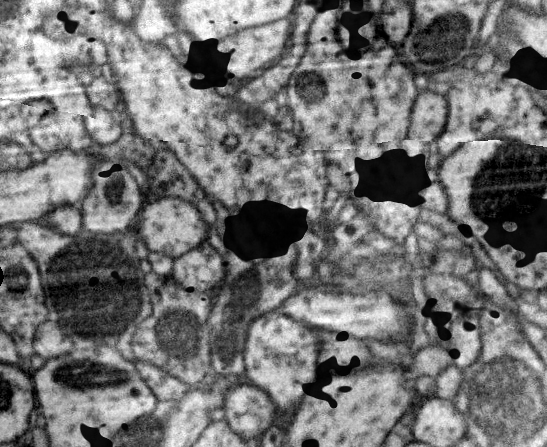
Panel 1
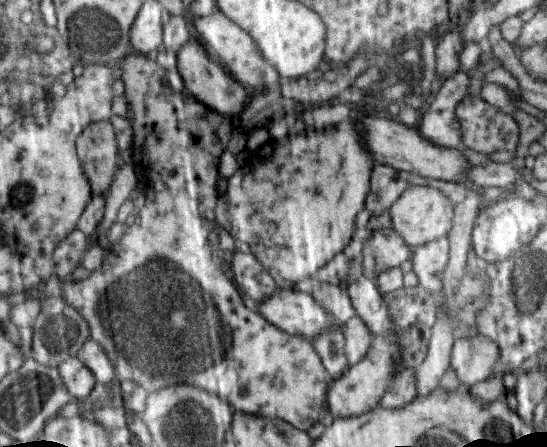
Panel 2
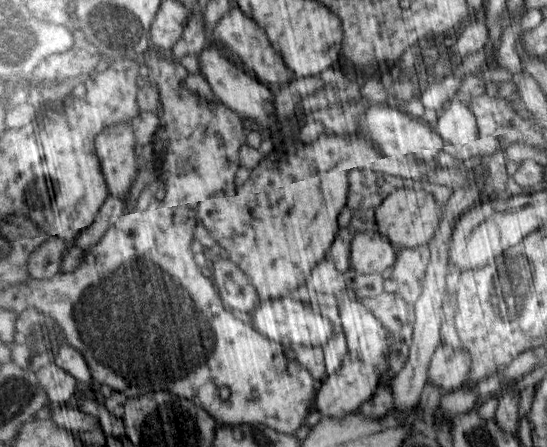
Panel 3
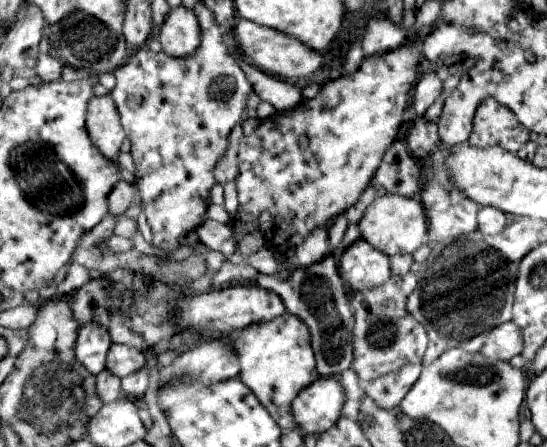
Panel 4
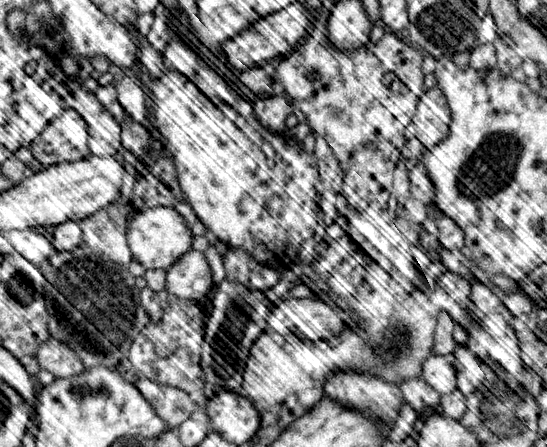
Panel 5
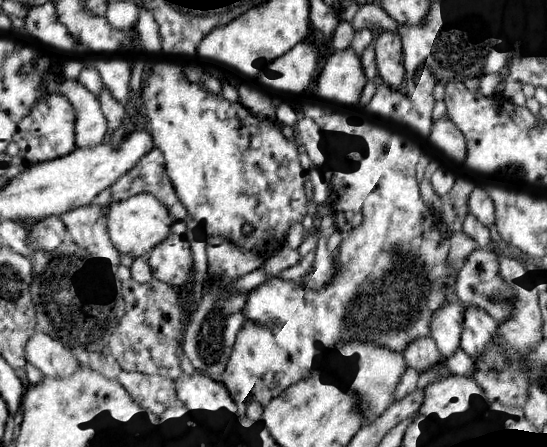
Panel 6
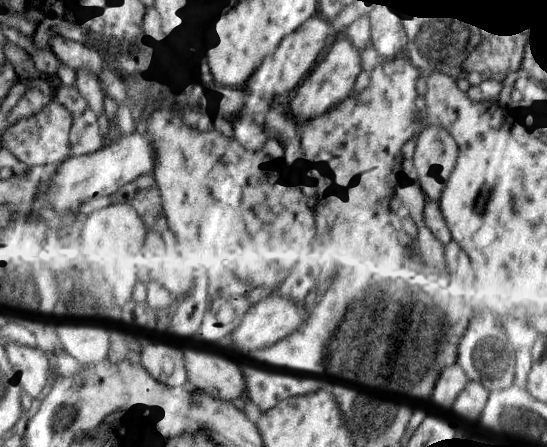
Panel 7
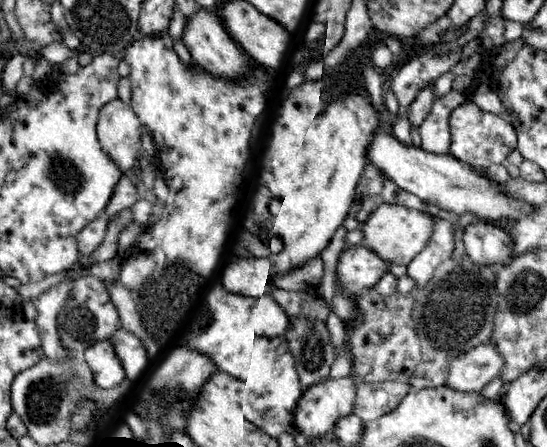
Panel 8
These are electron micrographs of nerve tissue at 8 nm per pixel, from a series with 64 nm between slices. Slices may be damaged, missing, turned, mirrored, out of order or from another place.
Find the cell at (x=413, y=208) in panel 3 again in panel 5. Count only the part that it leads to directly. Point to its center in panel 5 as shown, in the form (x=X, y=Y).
(x=158, y=237)

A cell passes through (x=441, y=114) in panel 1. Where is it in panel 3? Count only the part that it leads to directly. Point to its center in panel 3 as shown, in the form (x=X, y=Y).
(x=114, y=146)

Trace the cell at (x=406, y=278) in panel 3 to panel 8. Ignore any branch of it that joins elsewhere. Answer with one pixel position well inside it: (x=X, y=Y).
(x=439, y=246)

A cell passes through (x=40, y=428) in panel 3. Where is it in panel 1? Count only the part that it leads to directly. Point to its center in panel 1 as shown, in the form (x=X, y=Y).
(x=436, y=423)

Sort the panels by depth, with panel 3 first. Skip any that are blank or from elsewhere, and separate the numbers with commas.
3, 2, 7, 8, 6, 5, 4, 1

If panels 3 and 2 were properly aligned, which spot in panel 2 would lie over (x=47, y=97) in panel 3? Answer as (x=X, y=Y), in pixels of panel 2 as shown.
(x=28, y=101)

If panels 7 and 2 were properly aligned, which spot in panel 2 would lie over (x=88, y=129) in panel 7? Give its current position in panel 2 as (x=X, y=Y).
(x=444, y=117)

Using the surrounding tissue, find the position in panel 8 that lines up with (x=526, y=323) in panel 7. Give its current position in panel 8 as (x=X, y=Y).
(x=39, y=290)

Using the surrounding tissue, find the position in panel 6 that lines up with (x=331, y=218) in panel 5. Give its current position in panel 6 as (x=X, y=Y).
(x=318, y=196)

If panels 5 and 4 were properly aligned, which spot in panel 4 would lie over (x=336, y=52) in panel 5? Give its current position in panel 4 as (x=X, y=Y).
(x=198, y=66)

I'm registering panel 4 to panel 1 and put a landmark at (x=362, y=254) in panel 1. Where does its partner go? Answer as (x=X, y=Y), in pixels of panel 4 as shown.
(x=197, y=253)

